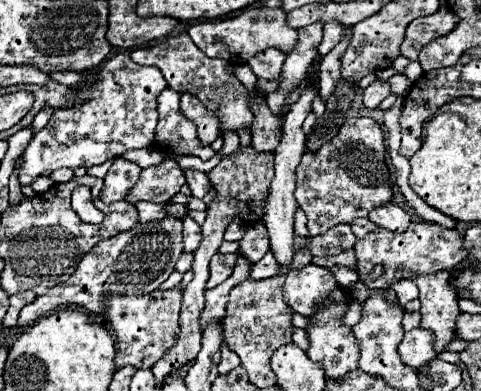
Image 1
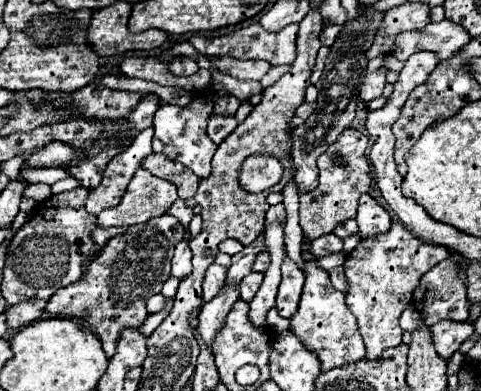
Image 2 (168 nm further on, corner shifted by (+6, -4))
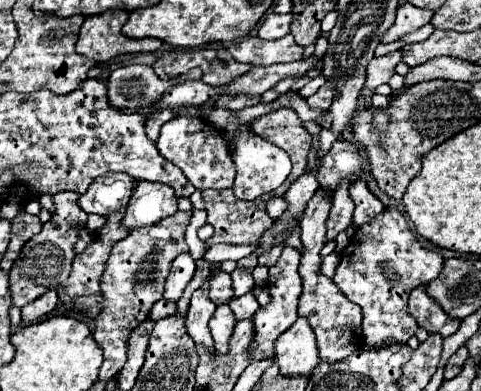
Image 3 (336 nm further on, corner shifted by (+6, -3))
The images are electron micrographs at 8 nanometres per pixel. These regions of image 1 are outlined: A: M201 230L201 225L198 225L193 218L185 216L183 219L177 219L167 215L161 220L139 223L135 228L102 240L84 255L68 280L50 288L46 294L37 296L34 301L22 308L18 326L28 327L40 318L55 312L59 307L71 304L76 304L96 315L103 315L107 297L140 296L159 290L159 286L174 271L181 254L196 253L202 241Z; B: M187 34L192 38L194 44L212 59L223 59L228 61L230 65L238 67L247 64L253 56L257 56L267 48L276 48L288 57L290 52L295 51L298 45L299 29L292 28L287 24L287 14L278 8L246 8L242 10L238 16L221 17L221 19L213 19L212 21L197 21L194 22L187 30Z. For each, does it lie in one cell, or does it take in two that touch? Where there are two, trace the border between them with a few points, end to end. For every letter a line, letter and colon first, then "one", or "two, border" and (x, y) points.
A: two, border (183, 219), (181, 229), (183, 252)
B: one

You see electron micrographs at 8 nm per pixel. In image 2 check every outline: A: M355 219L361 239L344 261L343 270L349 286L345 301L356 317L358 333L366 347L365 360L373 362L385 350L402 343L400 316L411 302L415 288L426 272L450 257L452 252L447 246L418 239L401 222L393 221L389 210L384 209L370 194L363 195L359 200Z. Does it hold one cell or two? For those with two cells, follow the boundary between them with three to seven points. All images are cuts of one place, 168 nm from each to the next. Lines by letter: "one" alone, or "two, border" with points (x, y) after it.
A: two, border (393, 221), (383, 233), (375, 233), (361, 238)

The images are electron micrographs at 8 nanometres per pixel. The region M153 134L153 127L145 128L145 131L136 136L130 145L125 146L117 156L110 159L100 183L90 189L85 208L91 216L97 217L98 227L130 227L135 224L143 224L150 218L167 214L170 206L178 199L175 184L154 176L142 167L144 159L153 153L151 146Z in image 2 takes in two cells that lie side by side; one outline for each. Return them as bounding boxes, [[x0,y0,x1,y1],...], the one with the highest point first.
[[85,127,153,217],[97,167,178,228]]

